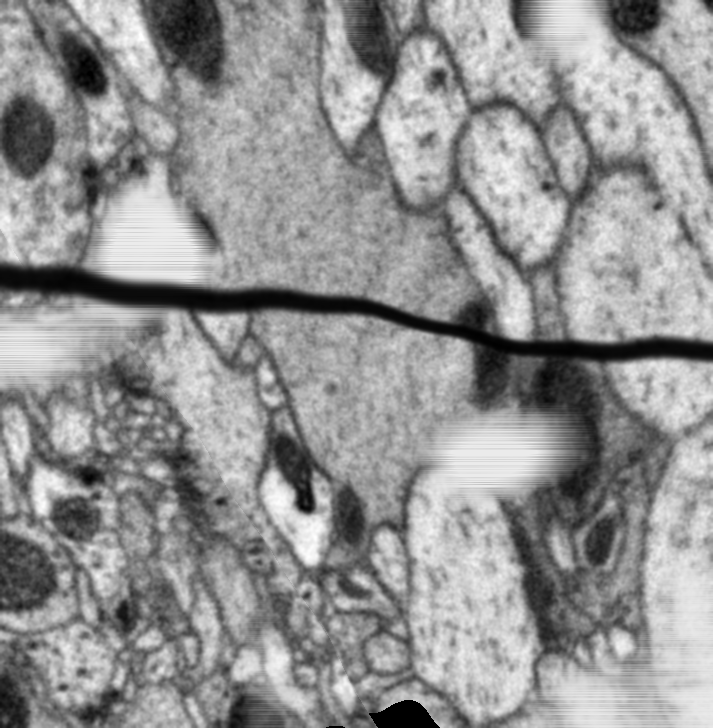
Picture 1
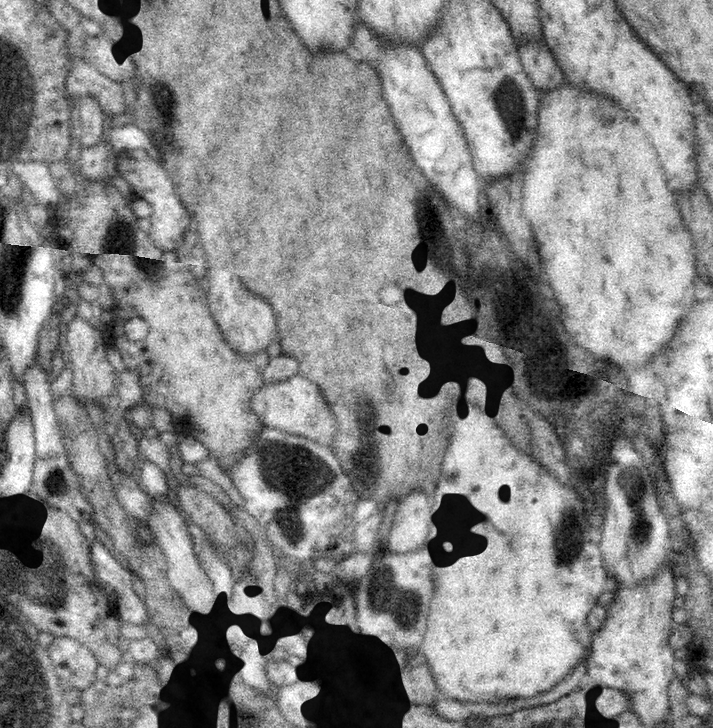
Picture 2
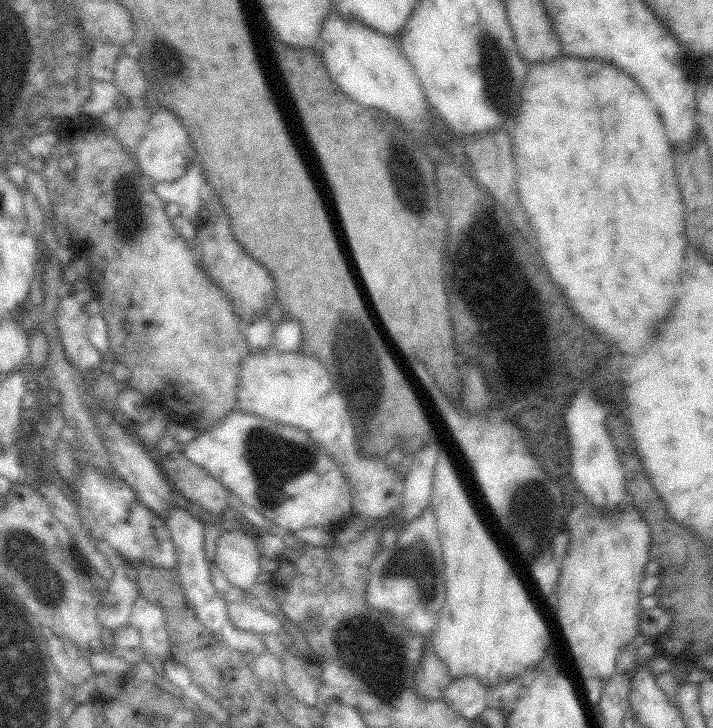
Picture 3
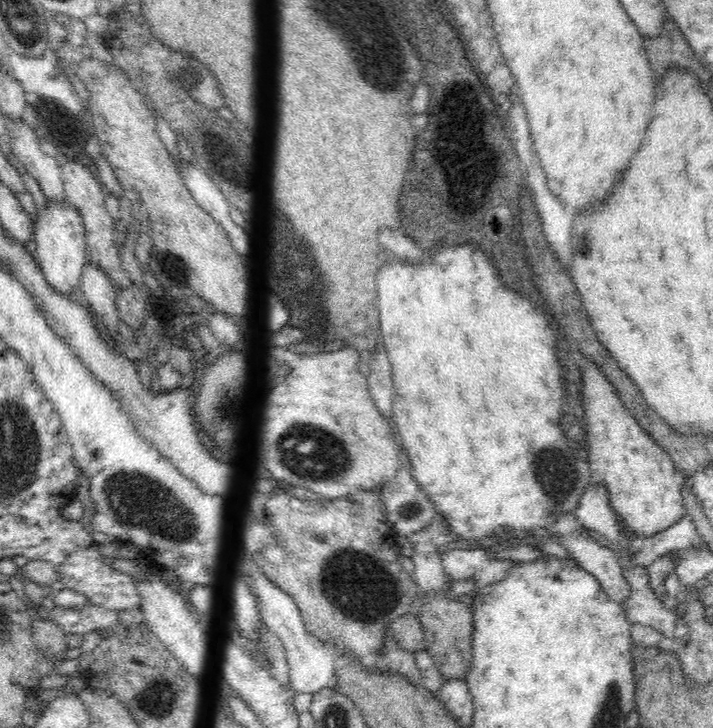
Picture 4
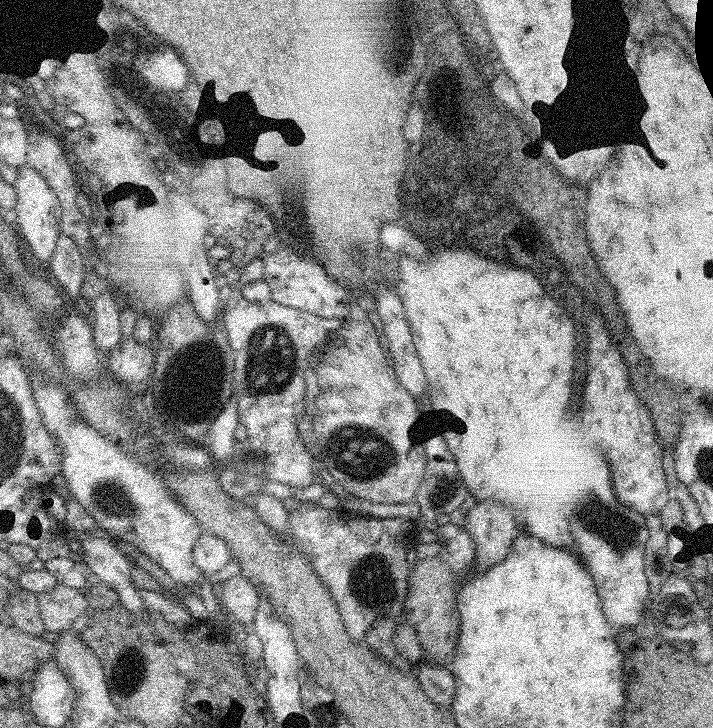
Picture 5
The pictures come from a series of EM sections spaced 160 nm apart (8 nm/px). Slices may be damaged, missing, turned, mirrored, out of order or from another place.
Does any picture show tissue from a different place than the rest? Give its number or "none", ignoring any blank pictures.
none

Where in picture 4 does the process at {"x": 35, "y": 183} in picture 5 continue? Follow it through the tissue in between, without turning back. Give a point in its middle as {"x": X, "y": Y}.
{"x": 58, "y": 236}

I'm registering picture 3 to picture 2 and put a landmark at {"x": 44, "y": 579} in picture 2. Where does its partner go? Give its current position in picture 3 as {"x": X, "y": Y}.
{"x": 34, "y": 574}

